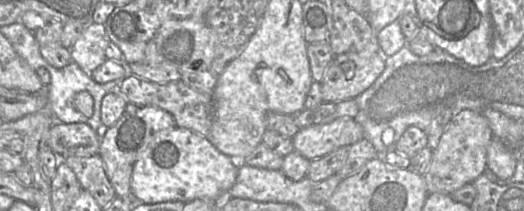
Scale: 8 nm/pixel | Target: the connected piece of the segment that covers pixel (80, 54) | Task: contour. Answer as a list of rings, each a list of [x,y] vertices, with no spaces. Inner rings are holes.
[[[91,24],[83,30],[70,48],[73,63],[77,64],[86,74],[92,75],[107,60],[106,48],[109,43],[104,24]]]

